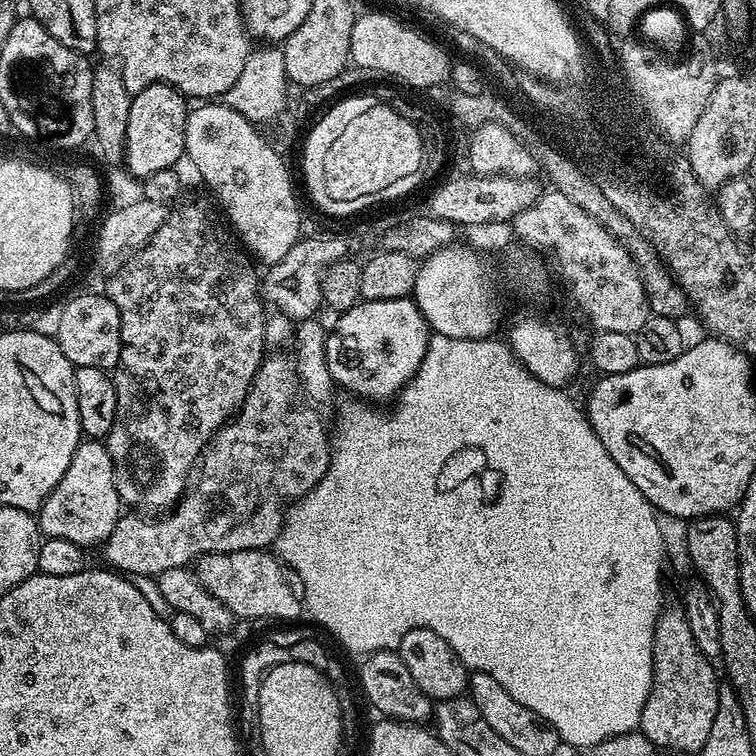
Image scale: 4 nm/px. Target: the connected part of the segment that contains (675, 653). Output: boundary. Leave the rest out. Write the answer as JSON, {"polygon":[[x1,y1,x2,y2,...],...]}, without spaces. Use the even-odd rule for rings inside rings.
{"polygon":[[665,607,654,630,652,689,646,698,646,706,642,706,638,729,657,749,698,754,706,746,717,713,721,686,712,664,713,661,698,650,698,642,694,642,694,634,690,634,690,622,683,607]]}

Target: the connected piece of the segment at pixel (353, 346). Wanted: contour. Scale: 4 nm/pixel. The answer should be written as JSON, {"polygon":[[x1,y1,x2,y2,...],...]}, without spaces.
{"polygon":[[415,299,403,300,361,300,350,310,335,317,336,325,330,328,324,341,324,353,333,381,346,388,353,397,363,398,368,402,388,400,399,397,404,387,416,376,416,371,426,358,430,329,416,305]]}

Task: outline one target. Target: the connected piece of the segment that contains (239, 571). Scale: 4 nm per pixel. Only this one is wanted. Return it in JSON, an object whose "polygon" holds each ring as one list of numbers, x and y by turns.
{"polygon":[[251,548,250,550,238,550,237,552,219,552,218,554,206,554,195,561,194,571,202,586,218,598,232,612,233,617,244,620,292,620,299,612,302,612,302,600,297,589,288,585,284,577,286,568,283,563,271,551]]}

